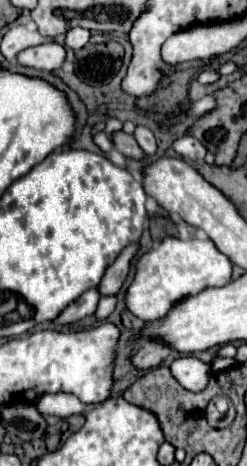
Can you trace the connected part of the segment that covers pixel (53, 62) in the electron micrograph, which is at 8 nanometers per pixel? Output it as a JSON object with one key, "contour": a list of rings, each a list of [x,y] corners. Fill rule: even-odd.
{"contour":[[[52,41],[24,49],[16,55],[18,65],[40,69],[40,71],[54,71],[54,69],[62,67],[64,59],[66,59],[64,47],[58,45],[58,43],[52,43]]]}

